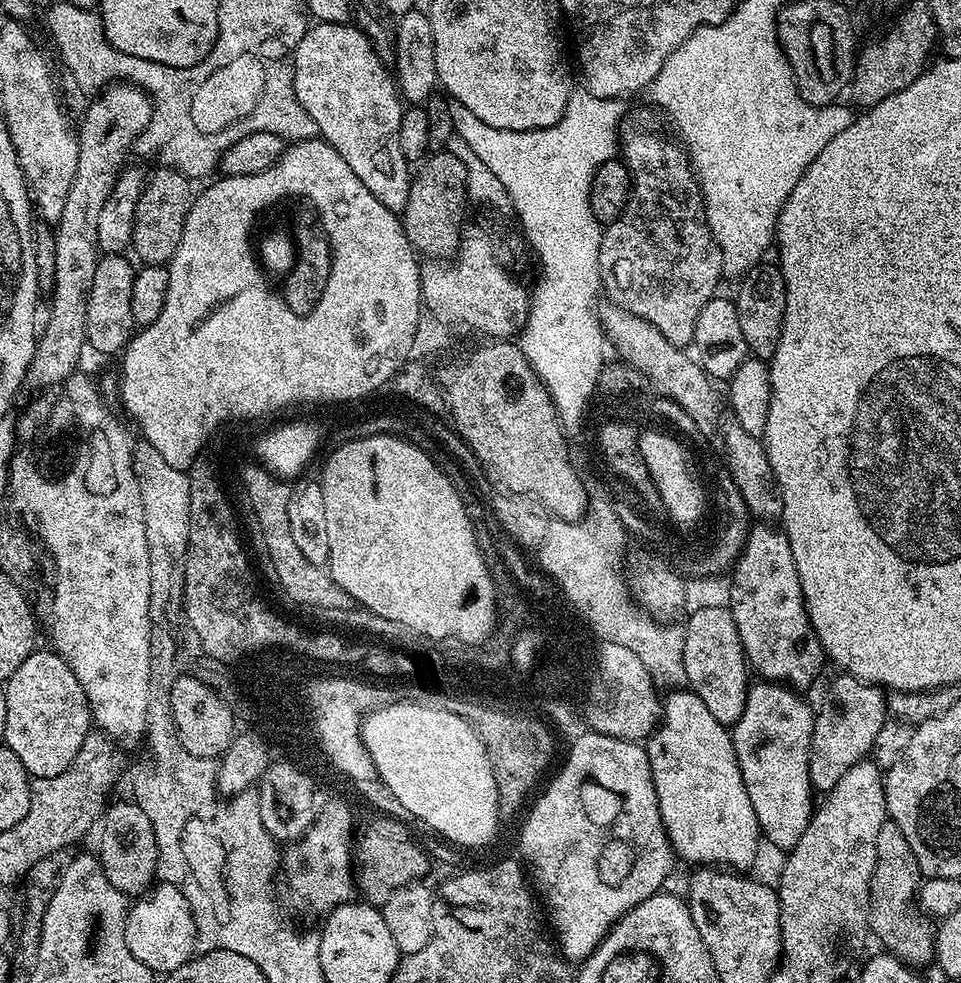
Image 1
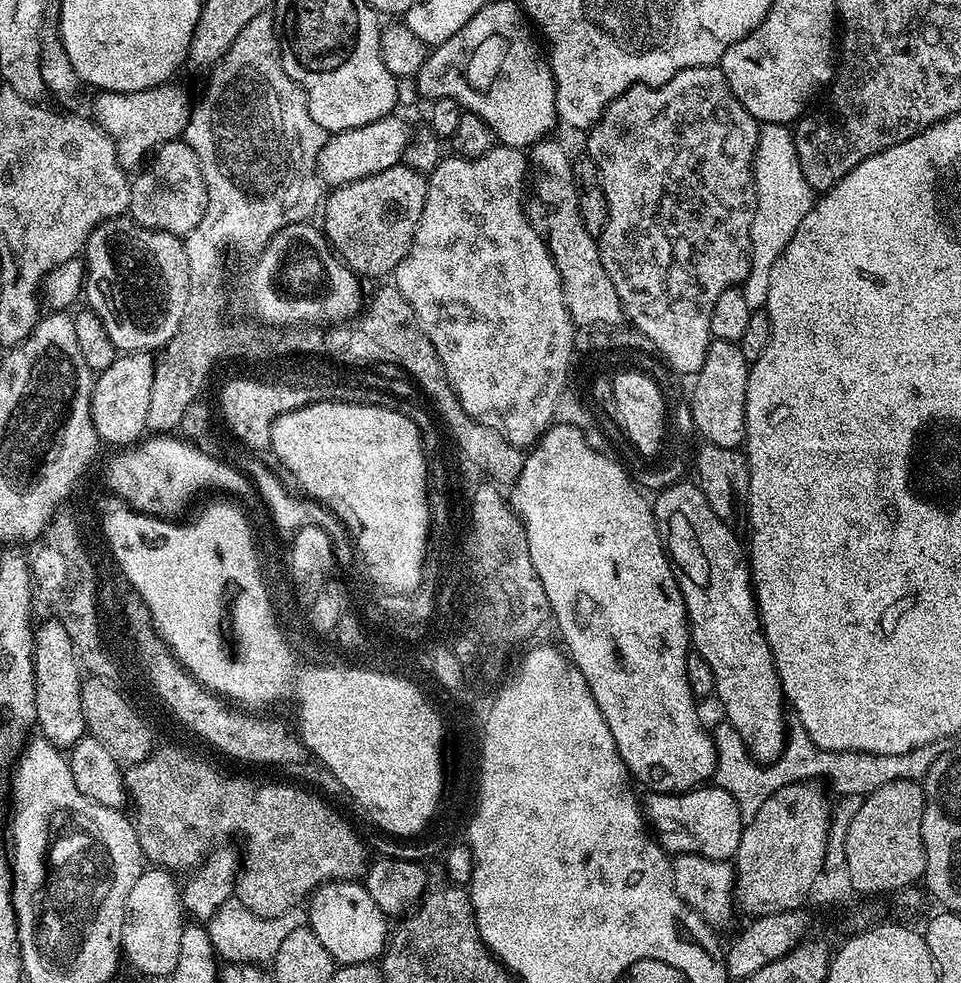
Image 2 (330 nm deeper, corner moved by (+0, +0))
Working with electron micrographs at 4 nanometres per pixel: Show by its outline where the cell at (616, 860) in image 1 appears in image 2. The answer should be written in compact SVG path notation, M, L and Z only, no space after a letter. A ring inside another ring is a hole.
M701 786L691 792L657 792L649 797L646 800L646 820L651 831L658 834L665 852L705 856L711 860L731 861L735 857L742 842L746 818L740 813L738 802L726 790Z

